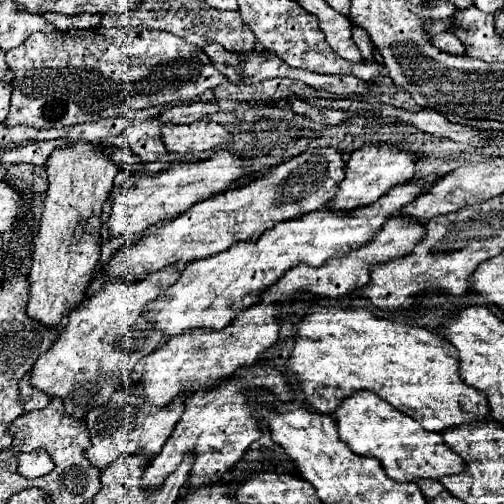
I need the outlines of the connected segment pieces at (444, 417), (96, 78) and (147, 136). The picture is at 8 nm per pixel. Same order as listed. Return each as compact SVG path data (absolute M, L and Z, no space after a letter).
M317 304L311 306L311 312L295 328L299 336L295 340L287 370L291 370L293 378L299 380L307 404L311 404L321 414L335 412L339 404L353 396L357 390L371 390L397 410L415 418L429 432L445 432L461 424L485 422L489 418L487 396L461 380L455 346L435 332L375 318L369 310L363 308L343 310L323 308Z
M91 28L67 32L35 32L21 46L7 52L7 64L13 70L13 96L7 126L27 124L33 128L61 128L69 124L113 118L127 112L165 106L175 100L193 100L213 90L225 76L211 68L205 52L195 44L153 28Z
M149 118L139 126L131 126L123 132L141 162L157 162L159 156L167 154L167 148L161 142L161 126L163 124L159 124L157 118Z

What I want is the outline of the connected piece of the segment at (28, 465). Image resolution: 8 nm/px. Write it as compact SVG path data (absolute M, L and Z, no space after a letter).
M43 448L19 456L19 474L25 476L25 478L45 476L45 474L49 474L53 468L55 468L55 462L53 462L53 458L49 456L49 452L45 452Z

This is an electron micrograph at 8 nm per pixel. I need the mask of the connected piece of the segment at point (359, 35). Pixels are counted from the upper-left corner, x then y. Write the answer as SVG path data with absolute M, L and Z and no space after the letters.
M353 26L353 42L357 44L357 48L361 50L361 54L363 54L363 58L375 58L377 54L373 54L375 52L375 48L373 48L373 42L371 42L371 36L361 28L361 26Z

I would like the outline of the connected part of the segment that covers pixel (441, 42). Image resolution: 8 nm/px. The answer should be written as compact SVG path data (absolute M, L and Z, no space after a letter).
M443 32L433 36L433 44L443 52L451 52L451 54L457 54L457 56L465 54L461 40L451 32Z

